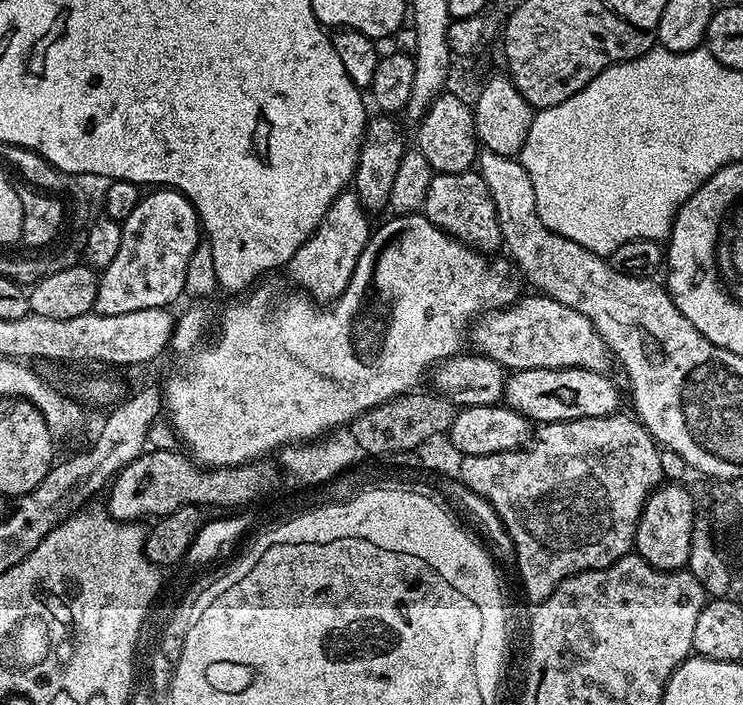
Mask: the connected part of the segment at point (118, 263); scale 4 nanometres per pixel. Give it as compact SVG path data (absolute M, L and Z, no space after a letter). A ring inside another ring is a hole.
M157 187L141 195L130 218L122 221L122 246L114 262L100 273L95 312L99 316L130 314L134 310L168 308L185 295L186 270L194 250L202 243L196 208L175 188Z

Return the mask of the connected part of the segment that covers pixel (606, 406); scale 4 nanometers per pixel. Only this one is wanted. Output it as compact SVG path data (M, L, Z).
M517 368L508 377L503 403L537 425L614 416L621 411L620 392L610 377L602 372L581 368Z

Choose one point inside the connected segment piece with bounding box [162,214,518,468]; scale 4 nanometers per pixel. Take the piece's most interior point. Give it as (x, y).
(279, 373)

